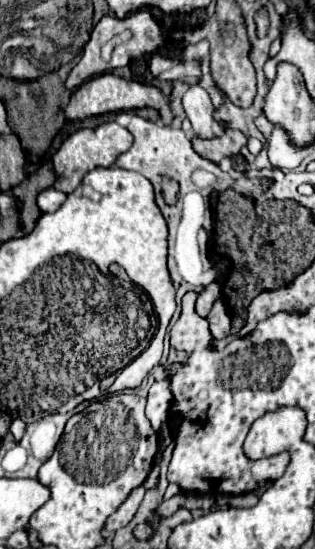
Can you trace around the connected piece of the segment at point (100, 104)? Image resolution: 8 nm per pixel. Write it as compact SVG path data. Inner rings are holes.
M102 74L96 76L88 82L84 82L72 96L70 102L64 110L66 118L70 120L84 120L90 116L98 116L98 114L108 114L108 112L122 112L122 110L136 110L136 108L156 108L164 120L164 124L172 124L172 110L168 100L164 98L164 94L154 88L154 86L144 86L138 82L128 82L120 76L114 74Z

